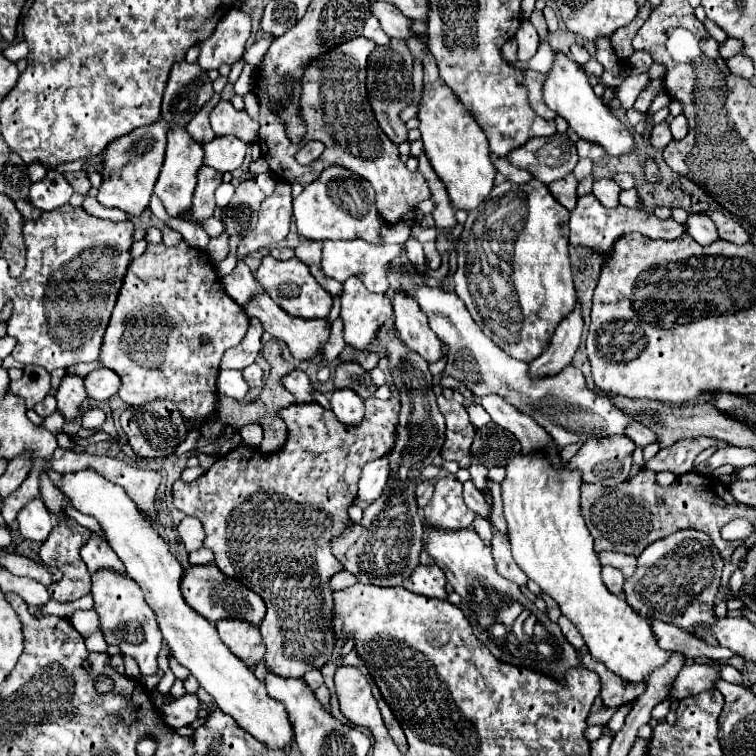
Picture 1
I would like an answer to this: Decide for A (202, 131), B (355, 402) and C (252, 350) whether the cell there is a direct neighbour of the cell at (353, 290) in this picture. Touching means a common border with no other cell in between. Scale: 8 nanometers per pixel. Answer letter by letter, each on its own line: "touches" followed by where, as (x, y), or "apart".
A: apart
B: apart
C: apart

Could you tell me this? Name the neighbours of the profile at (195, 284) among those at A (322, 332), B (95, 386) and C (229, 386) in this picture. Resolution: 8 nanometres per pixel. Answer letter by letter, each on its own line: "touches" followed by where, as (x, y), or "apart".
A: touches (246, 313)
B: touches (116, 373)
C: touches (216, 382)

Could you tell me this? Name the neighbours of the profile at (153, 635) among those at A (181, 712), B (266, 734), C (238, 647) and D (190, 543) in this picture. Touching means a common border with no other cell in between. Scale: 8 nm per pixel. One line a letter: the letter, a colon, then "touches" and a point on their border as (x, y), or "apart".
A: apart
B: touches (148, 605)
C: apart
D: apart

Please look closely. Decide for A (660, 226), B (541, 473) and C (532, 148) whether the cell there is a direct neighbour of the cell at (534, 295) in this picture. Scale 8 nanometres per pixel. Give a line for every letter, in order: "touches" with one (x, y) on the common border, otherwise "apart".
A: touches (568, 228)
B: apart
C: touches (540, 181)

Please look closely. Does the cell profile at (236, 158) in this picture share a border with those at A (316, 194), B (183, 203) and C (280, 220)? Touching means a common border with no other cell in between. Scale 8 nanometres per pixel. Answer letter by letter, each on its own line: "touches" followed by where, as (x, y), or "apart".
A: apart
B: touches (203, 154)
C: apart

